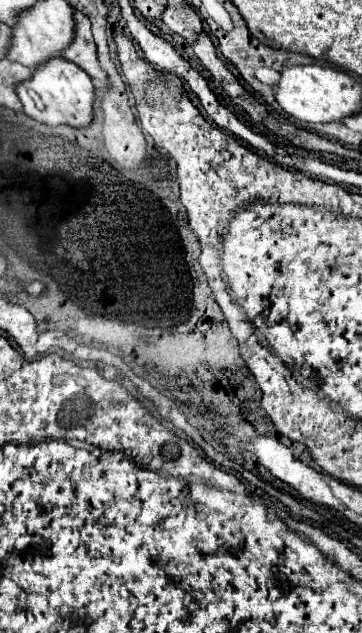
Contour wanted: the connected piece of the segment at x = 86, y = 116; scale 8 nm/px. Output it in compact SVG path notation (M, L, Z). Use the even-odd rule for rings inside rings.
M54 58L48 64L34 70L34 76L30 80L22 82L16 88L16 92L18 92L18 98L24 104L24 112L28 116L32 116L34 120L42 122L42 124L48 124L48 126L66 124L66 126L72 126L72 128L88 128L94 120L94 110L92 110L92 106L94 106L94 86L92 86L92 78L82 68L78 68L76 64L72 64L64 58ZM28 90L34 90L42 98L44 112L40 112L36 108L36 104L30 98Z

